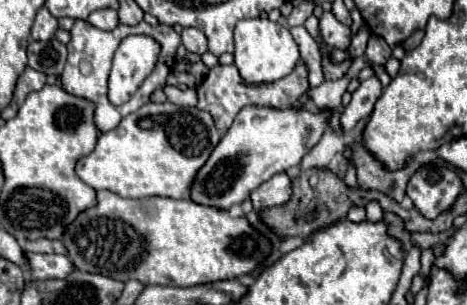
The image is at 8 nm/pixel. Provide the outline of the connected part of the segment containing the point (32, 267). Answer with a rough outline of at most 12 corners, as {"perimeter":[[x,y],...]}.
{"perimeter":[[26,253],[30,279],[60,279],[72,271],[66,255]]}

